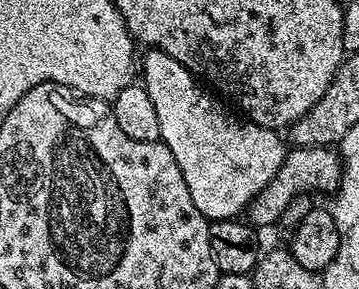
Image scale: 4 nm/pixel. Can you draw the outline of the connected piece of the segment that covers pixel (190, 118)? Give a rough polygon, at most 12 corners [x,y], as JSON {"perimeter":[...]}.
{"perimeter":[[147,48],[144,87],[192,203],[239,216],[276,175],[277,132],[237,121]]}

